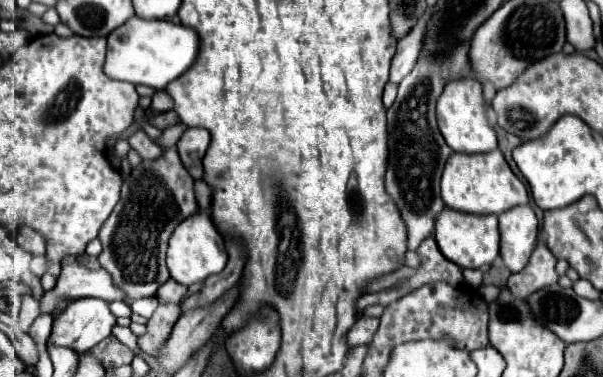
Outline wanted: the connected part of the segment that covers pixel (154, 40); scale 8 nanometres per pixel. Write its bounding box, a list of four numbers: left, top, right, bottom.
[105,17,199,91]

